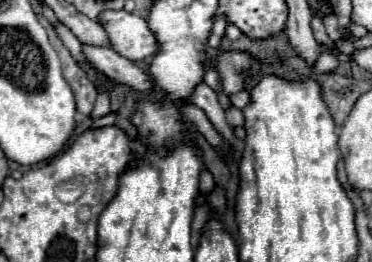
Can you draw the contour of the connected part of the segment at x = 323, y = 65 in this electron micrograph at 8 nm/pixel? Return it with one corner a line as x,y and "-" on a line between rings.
325,52
320,53
316,66
312,70
312,76
315,76
318,72
331,72
338,66
338,64
339,61
334,56

